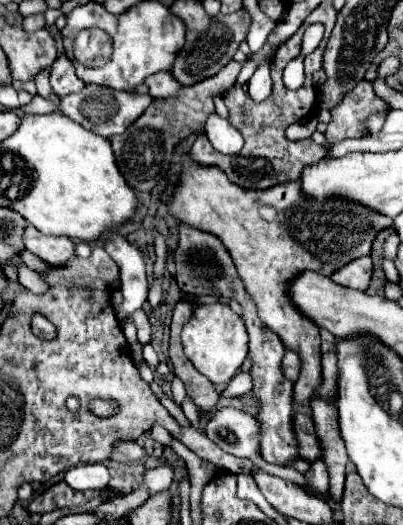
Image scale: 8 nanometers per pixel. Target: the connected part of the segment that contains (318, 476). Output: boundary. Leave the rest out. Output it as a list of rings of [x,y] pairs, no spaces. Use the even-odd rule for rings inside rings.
[[[315,460],[311,462],[309,470],[303,474],[307,484],[303,486],[305,492],[309,494],[325,494],[329,488],[329,476],[327,476],[327,468],[323,464],[323,460]]]

